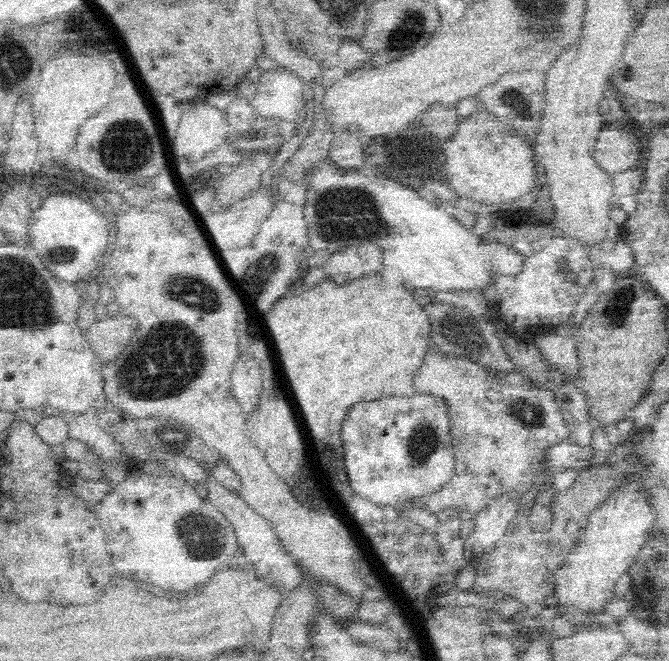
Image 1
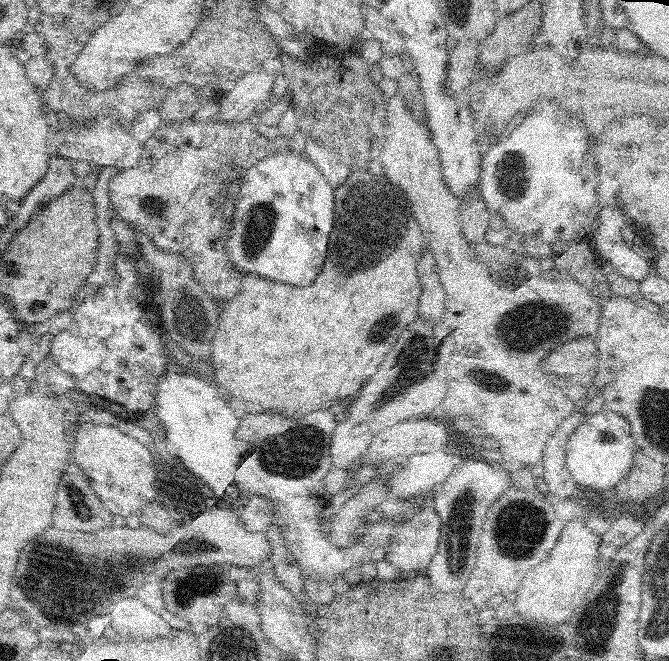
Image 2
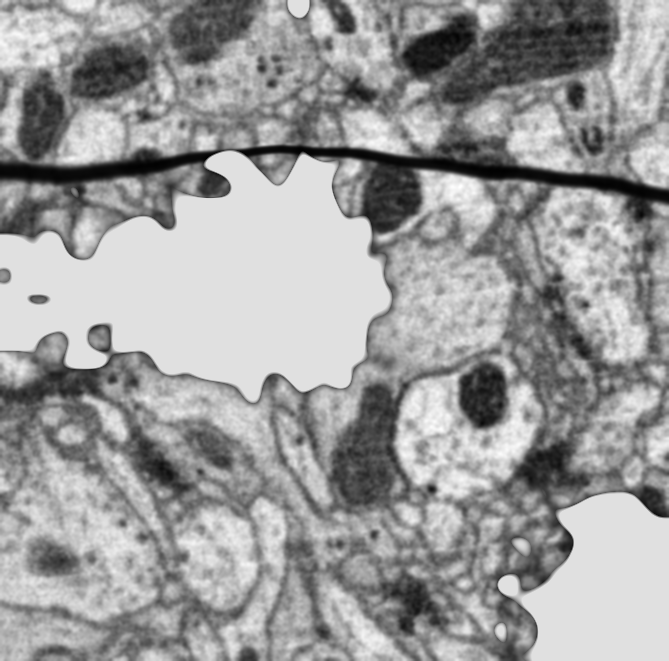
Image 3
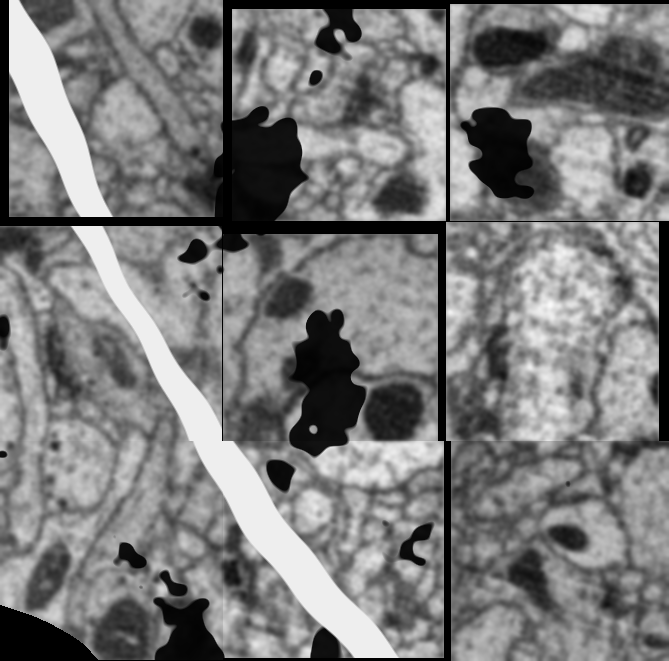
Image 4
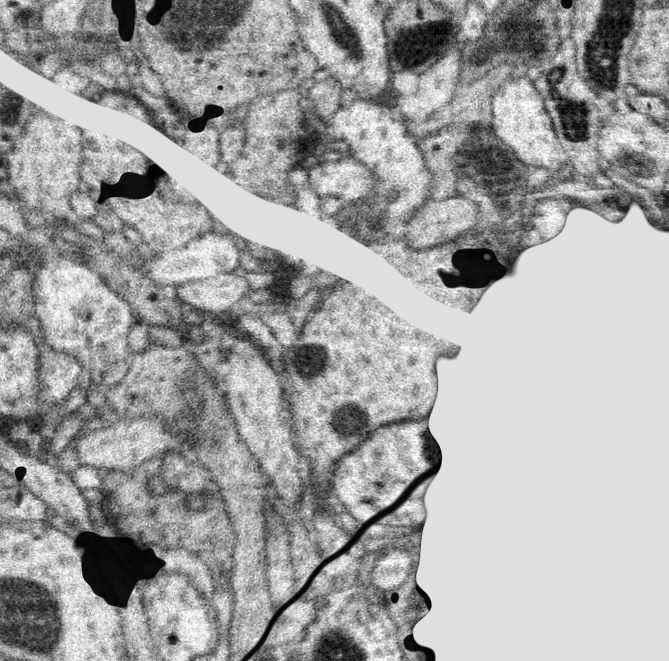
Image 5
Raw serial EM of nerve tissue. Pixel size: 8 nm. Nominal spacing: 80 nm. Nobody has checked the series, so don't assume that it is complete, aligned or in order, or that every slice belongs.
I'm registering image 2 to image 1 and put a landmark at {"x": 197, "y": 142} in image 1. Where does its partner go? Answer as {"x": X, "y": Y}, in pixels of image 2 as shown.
{"x": 416, "y": 539}

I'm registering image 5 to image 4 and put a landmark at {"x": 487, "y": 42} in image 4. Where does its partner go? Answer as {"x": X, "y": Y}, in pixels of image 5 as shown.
{"x": 406, "y": 44}

